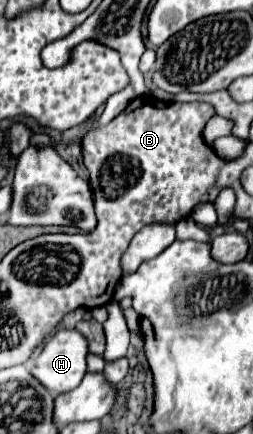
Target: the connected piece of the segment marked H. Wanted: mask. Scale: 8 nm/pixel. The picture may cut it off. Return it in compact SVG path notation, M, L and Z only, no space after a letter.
M58 329L48 339L44 349L34 357L30 371L34 373L34 377L38 381L42 381L42 385L48 391L54 391L54 395L60 395L60 393L66 393L66 391L72 391L74 387L78 387L78 383L86 375L86 355L88 355L88 339L80 331Z

